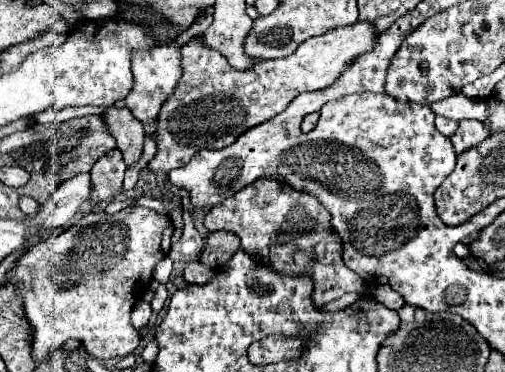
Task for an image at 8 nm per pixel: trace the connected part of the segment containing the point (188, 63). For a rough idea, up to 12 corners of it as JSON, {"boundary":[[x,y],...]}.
{"boundary":[[375,23],[237,71],[201,37],[157,117],[149,169],[223,149],[373,51]]}

